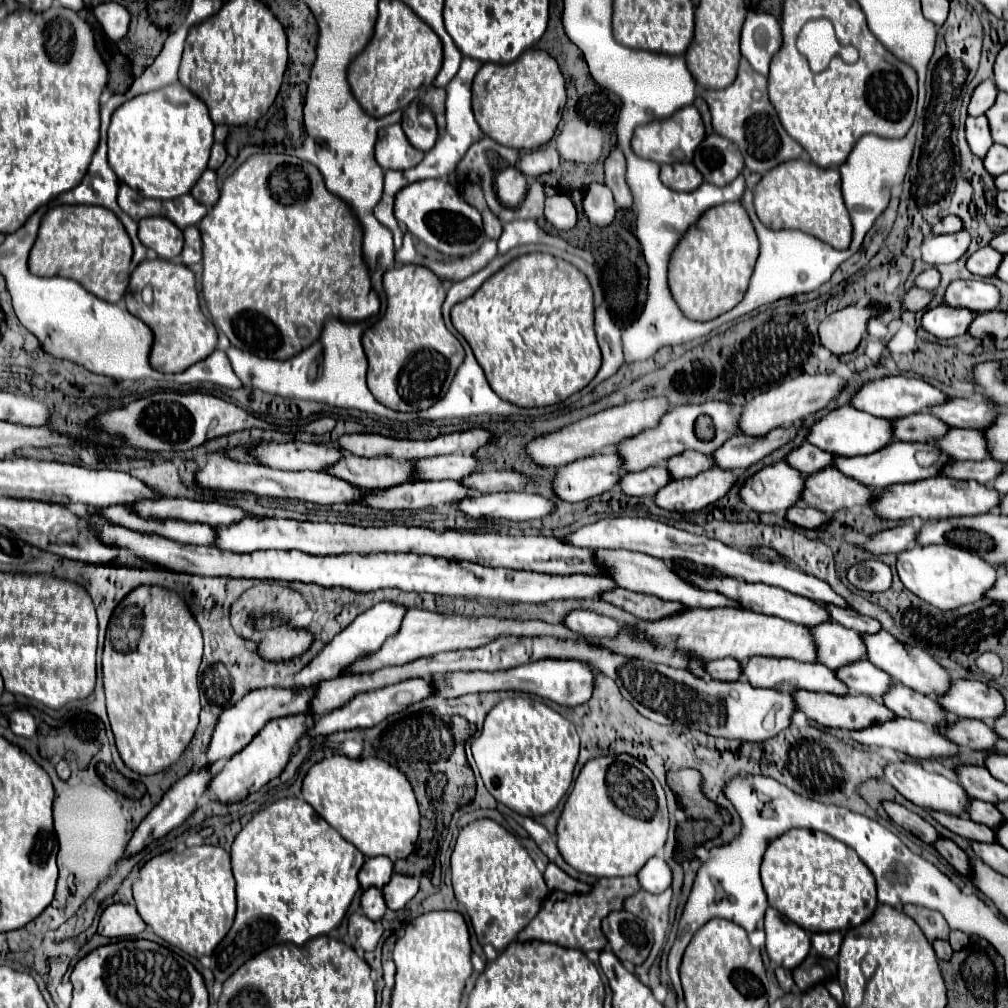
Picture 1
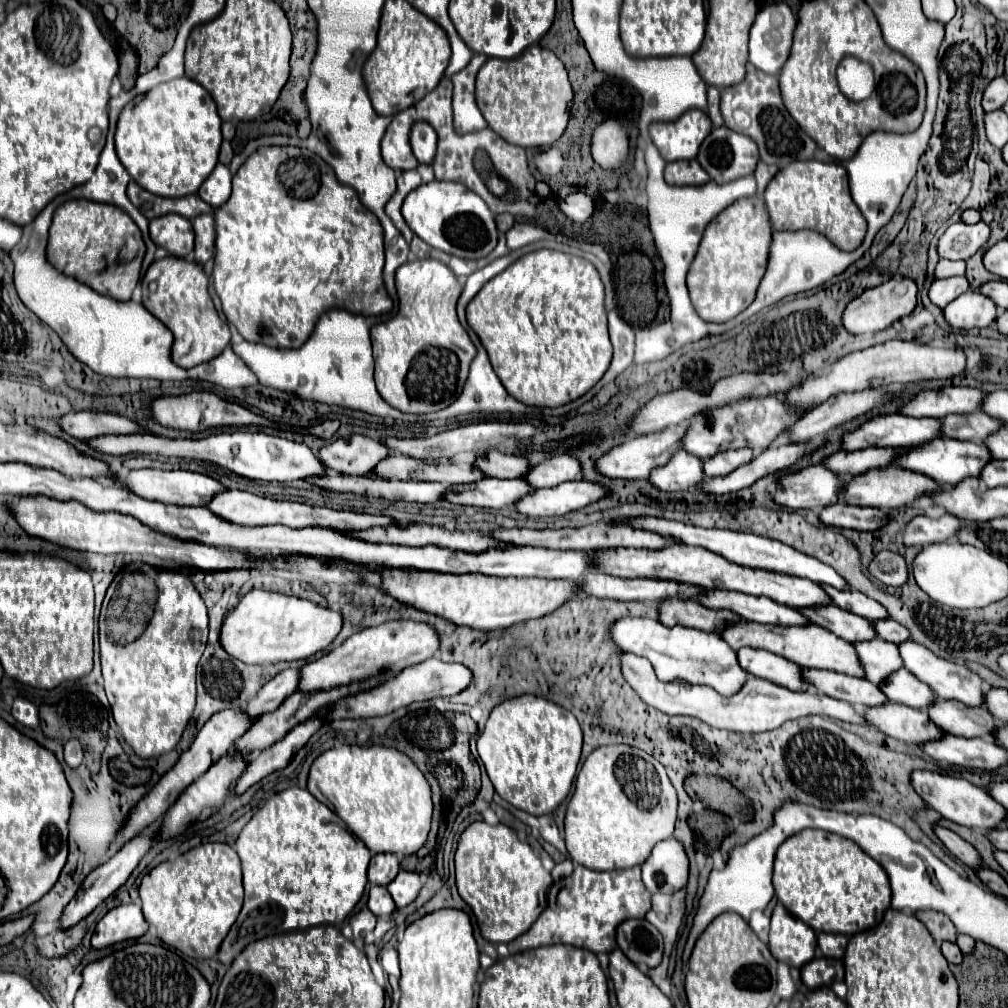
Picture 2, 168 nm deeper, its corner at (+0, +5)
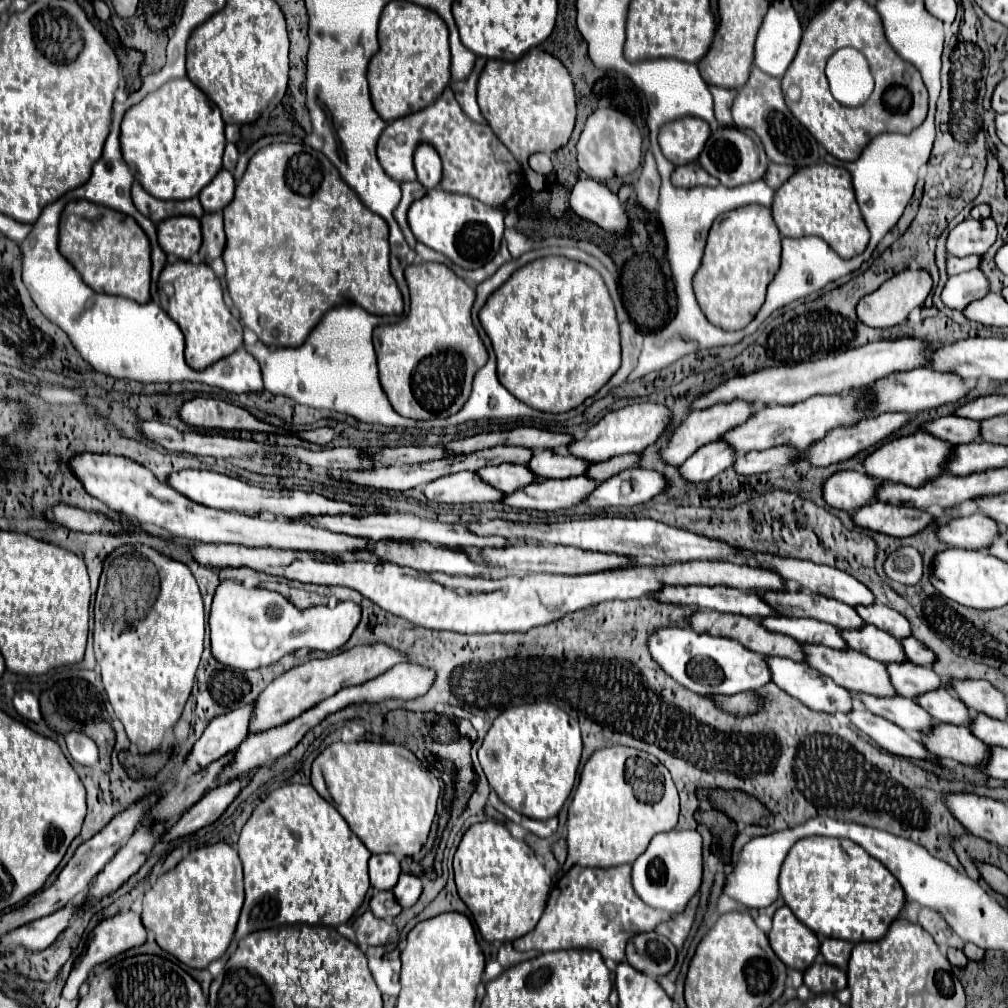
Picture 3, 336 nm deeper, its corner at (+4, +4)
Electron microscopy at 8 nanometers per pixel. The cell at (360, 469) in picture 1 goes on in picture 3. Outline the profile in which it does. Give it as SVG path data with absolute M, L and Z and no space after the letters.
M507 462L499 464L499 466L485 466L485 468L477 470L477 474L481 474L481 478L485 478L485 482L489 482L489 486L497 486L497 490L505 490L505 494L537 480L529 472L527 466L507 464Z

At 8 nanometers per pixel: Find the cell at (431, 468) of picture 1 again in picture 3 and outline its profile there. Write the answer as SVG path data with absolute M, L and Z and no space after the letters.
M565 448L561 450L537 450L529 462L529 470L537 478L571 478L585 474L589 462L571 456Z

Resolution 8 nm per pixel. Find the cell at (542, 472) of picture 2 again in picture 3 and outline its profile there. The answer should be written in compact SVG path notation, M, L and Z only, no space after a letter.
M627 454L627 456L615 456L615 458L609 458L605 462L597 462L593 466L589 466L589 470L585 472L587 478L593 478L595 482L601 482L603 478L609 478L625 468L633 468L637 464L639 456L637 454Z

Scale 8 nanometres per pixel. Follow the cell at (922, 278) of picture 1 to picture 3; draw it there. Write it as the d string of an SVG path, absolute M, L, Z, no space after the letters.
M949 256L947 258L947 274L955 276L955 274L961 274L961 272L973 270L973 268L979 266L979 260L981 260L981 256L965 256L965 258Z

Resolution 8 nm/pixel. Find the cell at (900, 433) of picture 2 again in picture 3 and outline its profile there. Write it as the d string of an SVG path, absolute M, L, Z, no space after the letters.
M941 416L921 424L921 432L931 432L935 438L941 438L951 444L973 442L979 438L979 422L957 418L957 416Z

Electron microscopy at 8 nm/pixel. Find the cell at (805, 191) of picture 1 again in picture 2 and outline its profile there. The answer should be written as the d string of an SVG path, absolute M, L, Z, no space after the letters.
M795 161L783 167L765 191L767 211L775 231L813 229L823 233L841 251L855 251L867 233L867 221L849 193L845 167L823 161Z

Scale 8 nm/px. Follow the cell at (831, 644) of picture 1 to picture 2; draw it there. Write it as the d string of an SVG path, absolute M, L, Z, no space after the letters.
M877 639L867 643L853 643L853 645L857 645L857 655L865 665L867 679L871 679L875 685L883 685L891 673L903 667L899 649L893 643Z

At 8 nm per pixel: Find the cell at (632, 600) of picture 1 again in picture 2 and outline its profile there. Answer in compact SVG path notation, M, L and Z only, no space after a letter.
M665 601L661 607L661 621L669 627L683 625L699 631L721 633L727 625L741 621L741 617L733 611L709 609L697 601Z

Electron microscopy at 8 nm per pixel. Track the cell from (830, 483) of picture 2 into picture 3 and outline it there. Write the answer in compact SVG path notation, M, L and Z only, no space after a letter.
M839 470L823 482L823 500L837 510L855 512L873 500L879 480L855 470Z

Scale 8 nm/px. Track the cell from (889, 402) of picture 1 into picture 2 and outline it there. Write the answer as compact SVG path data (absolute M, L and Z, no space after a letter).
M943 387L939 391L921 391L903 405L901 413L911 417L967 415L981 409L983 397L985 393L973 387Z

